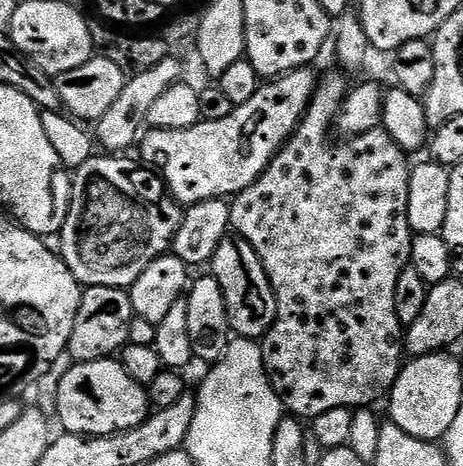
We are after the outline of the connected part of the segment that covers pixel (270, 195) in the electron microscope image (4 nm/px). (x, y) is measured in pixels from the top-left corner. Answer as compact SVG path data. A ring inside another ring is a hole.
M335 72L328 73L325 77L323 74L317 80L312 102L308 104L308 110L305 111L304 118L300 120L300 126L293 131L288 142L280 148L278 155L274 155L274 159L268 164L266 171L262 171L258 180L250 183L250 187L246 187L241 193L235 194L230 201L231 228L234 230L235 236L246 239L246 243L250 243L250 247L254 247L258 259L262 259L262 267L270 279L276 300L276 322L260 341L266 375L285 410L297 419L311 419L322 415L322 411L334 411L334 407L346 407L355 411L361 407L375 406L375 401L380 396L383 398L391 390L392 384L395 383L402 368L402 360L400 361L400 353L402 357L402 326L398 319L398 311L394 311L394 287L398 287L398 275L402 275L402 271L409 268L412 259L414 234L408 218L410 161L398 147L398 143L394 143L394 139L390 139L390 135L382 127L374 131L366 131L357 137L341 140L344 141L341 145L335 145L332 142L336 116L340 110L340 104L344 102L344 97L350 88L350 81L344 78L347 76L343 72Z

